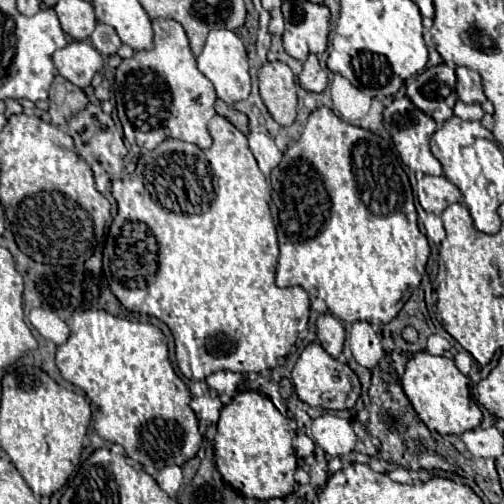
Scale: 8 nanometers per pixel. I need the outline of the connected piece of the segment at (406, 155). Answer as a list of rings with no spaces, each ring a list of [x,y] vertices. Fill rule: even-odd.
[[[395,98],[383,112],[383,126],[385,130],[391,134],[393,144],[397,154],[401,156],[403,164],[407,164],[413,172],[423,172],[423,174],[433,174],[433,176],[441,176],[443,168],[439,164],[439,160],[429,152],[429,138],[435,132],[435,122],[425,116],[421,110],[417,110],[411,100],[405,98]]]

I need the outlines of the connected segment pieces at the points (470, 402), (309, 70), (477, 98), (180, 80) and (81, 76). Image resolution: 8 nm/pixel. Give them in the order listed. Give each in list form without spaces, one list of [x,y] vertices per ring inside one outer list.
[[[417,352],[405,368],[405,374],[401,378],[401,386],[409,402],[413,404],[415,412],[419,414],[421,422],[429,428],[445,434],[463,434],[467,430],[473,430],[481,424],[483,414],[479,406],[475,404],[475,398],[469,390],[469,378],[463,376],[451,358],[445,356],[433,356],[429,352]]]
[[[311,54],[305,60],[303,72],[299,74],[299,82],[309,92],[323,92],[327,88],[327,72],[321,68],[321,64],[319,64],[315,54]]]
[[[457,66],[455,74],[457,74],[457,96],[463,104],[483,104],[487,100],[483,94],[481,76],[475,70]]]
[[[155,18],[153,32],[155,48],[135,52],[119,64],[115,74],[115,100],[125,138],[131,146],[143,150],[153,150],[167,138],[191,142],[205,150],[211,146],[207,122],[215,116],[215,88],[197,70],[189,40],[179,22]]]
[[[69,42],[63,50],[53,54],[53,64],[59,74],[71,84],[85,88],[91,84],[93,76],[101,70],[101,54],[89,42]]]

